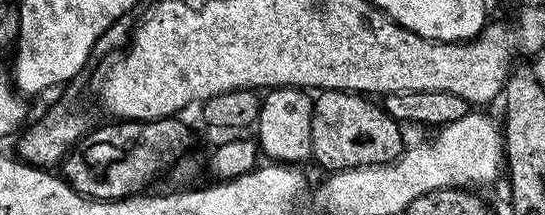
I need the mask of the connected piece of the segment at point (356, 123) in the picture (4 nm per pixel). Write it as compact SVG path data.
M323 91L314 98L311 113L311 149L315 163L326 167L326 172L394 163L407 147L407 143L401 140L401 130L402 124L392 119L380 102L356 91Z

